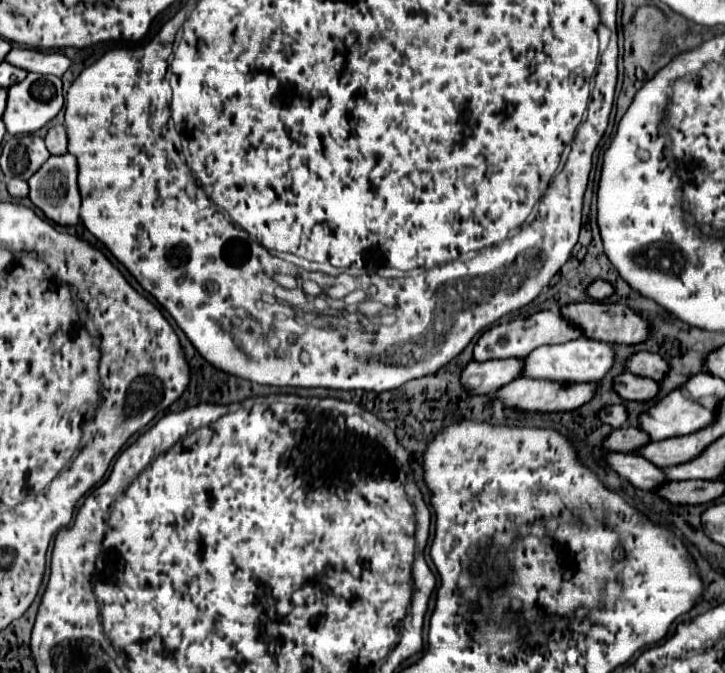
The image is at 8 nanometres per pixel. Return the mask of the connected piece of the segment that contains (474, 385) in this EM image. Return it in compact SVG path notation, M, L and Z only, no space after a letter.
M501 359L501 361L469 361L465 369L461 371L459 379L471 393L479 395L491 395L495 389L501 389L503 385L511 383L515 377L519 377L521 371L521 359Z

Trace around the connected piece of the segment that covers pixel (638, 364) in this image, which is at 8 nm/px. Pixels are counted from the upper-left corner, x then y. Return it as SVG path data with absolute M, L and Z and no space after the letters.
M639 351L627 357L625 369L639 377L649 377L653 381L661 381L661 377L667 373L667 363L657 355L649 351Z

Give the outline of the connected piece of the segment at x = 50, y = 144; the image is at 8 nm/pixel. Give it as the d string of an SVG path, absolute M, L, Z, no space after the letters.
M55 125L45 135L45 145L51 155L63 155L67 153L67 133L63 125Z

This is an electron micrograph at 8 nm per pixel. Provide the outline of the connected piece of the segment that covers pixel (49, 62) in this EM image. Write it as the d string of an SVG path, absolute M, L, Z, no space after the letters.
M13 47L7 57L7 63L31 71L31 73L43 73L43 75L57 75L63 77L63 73L69 69L71 61L57 51L35 51L25 47Z

